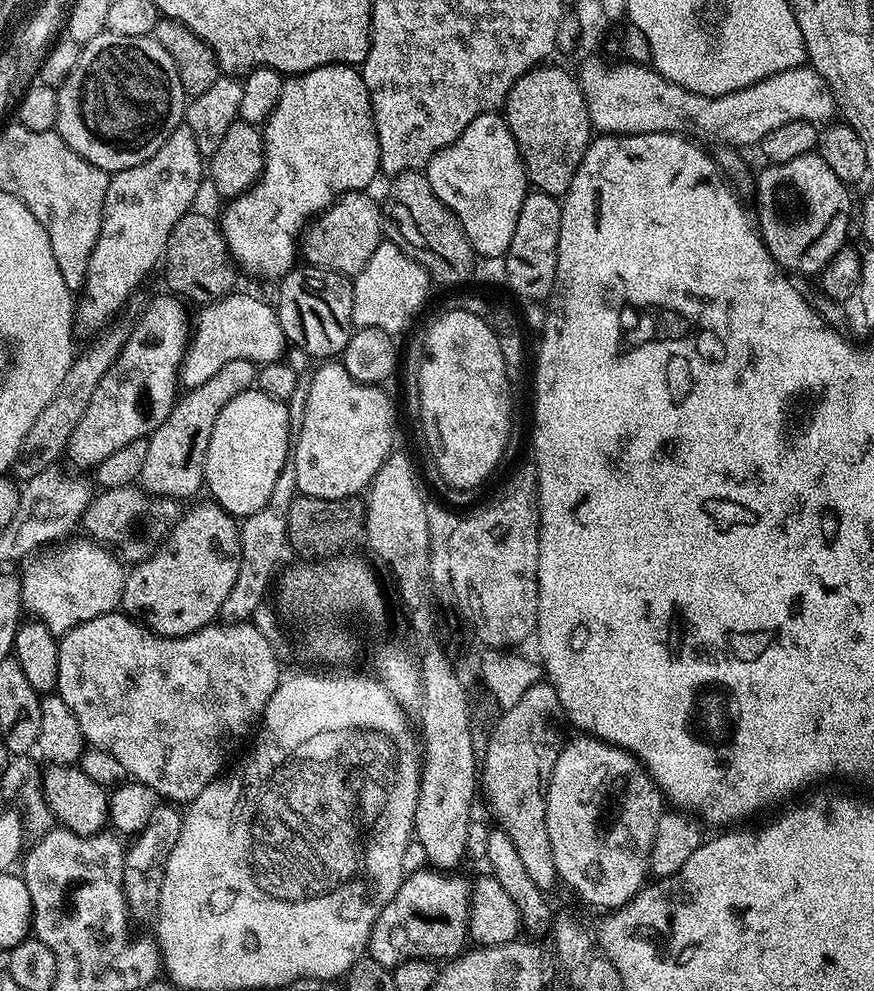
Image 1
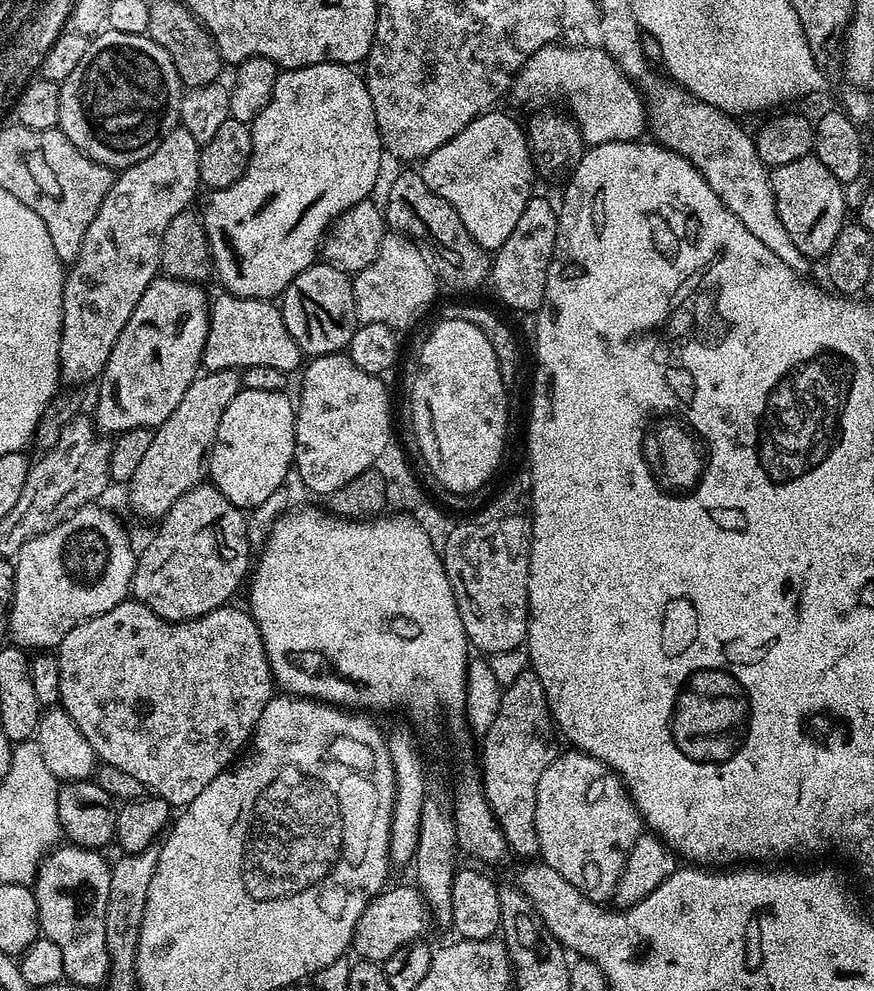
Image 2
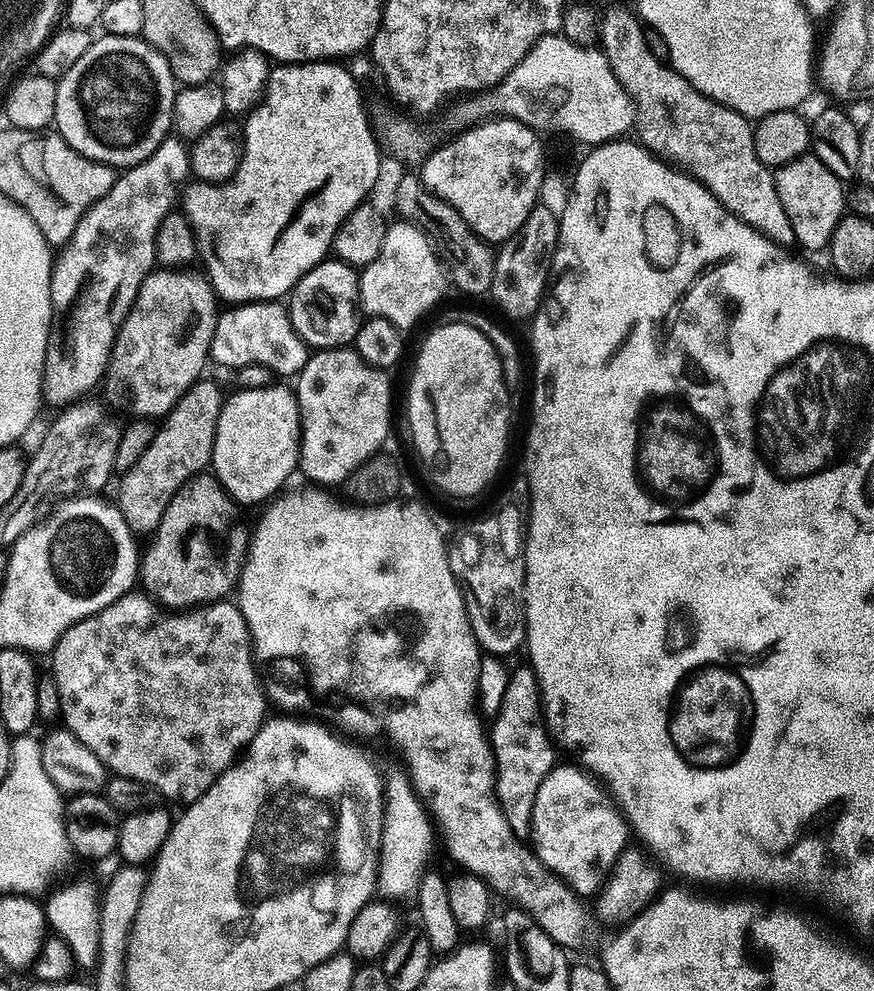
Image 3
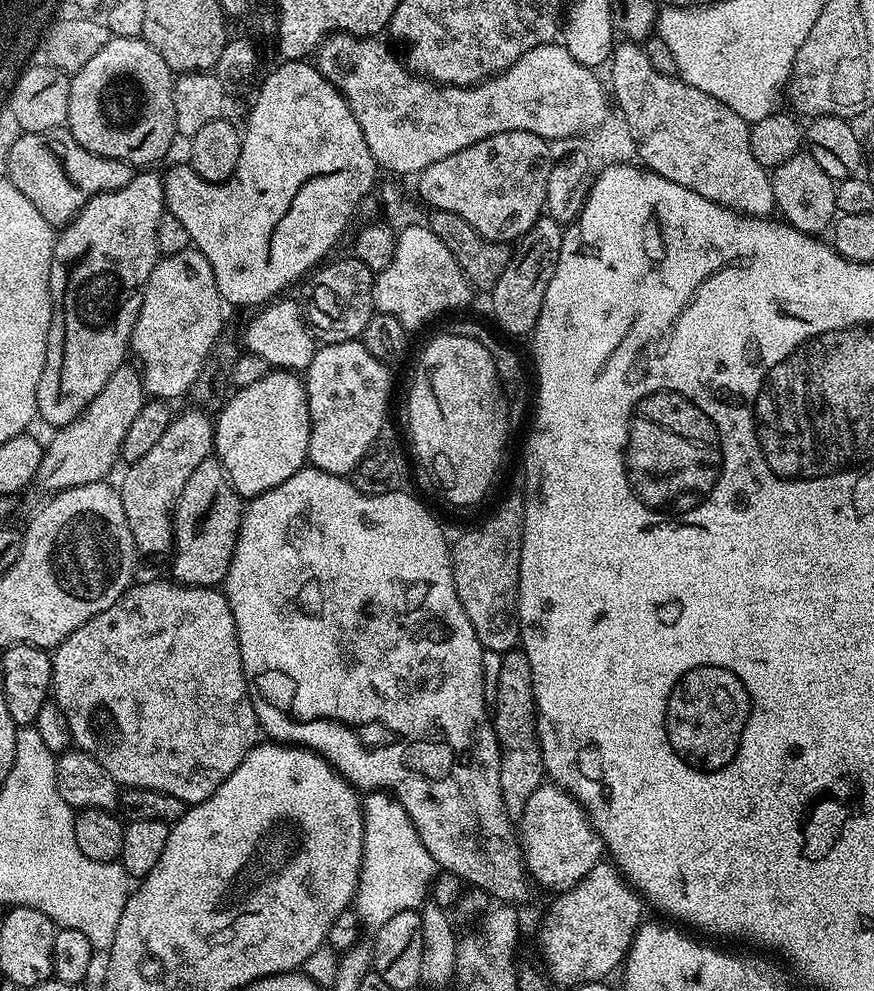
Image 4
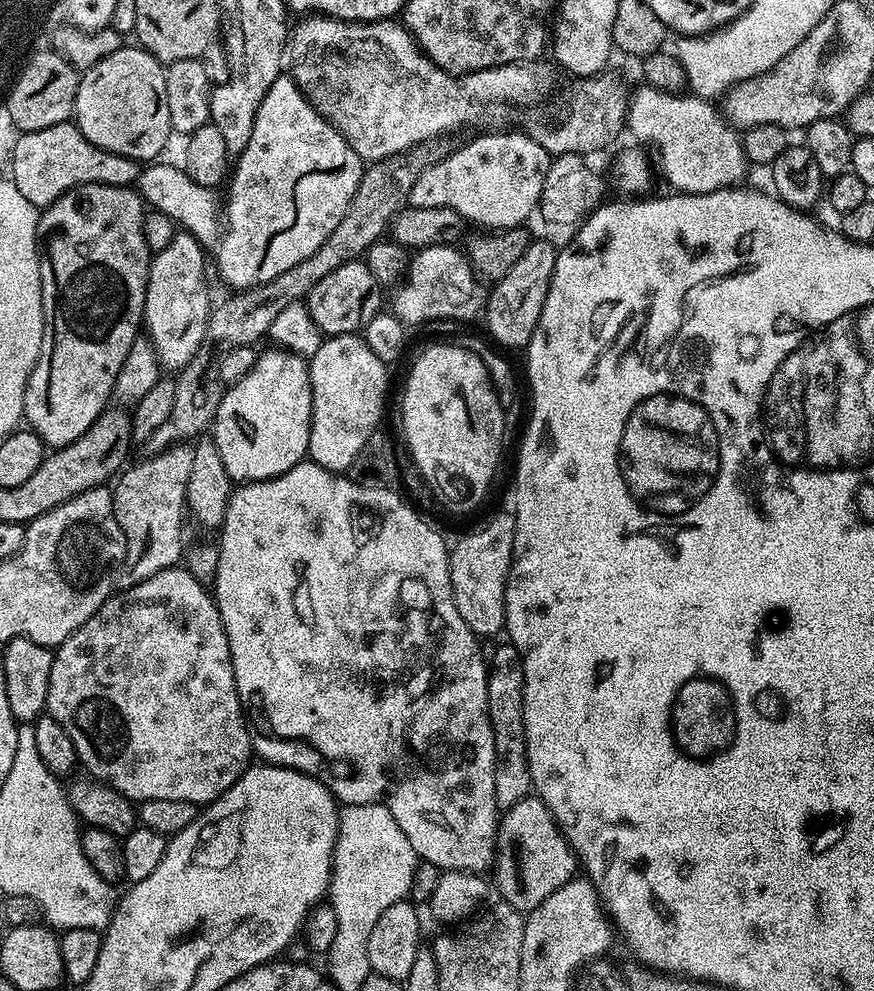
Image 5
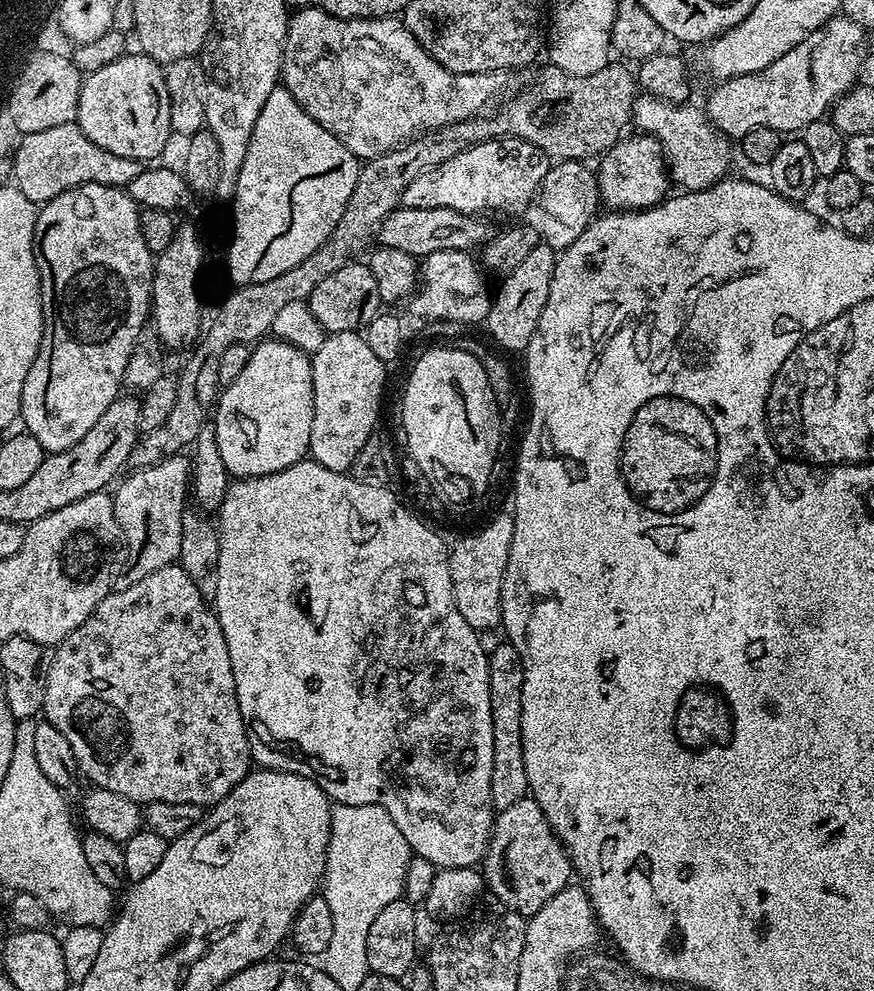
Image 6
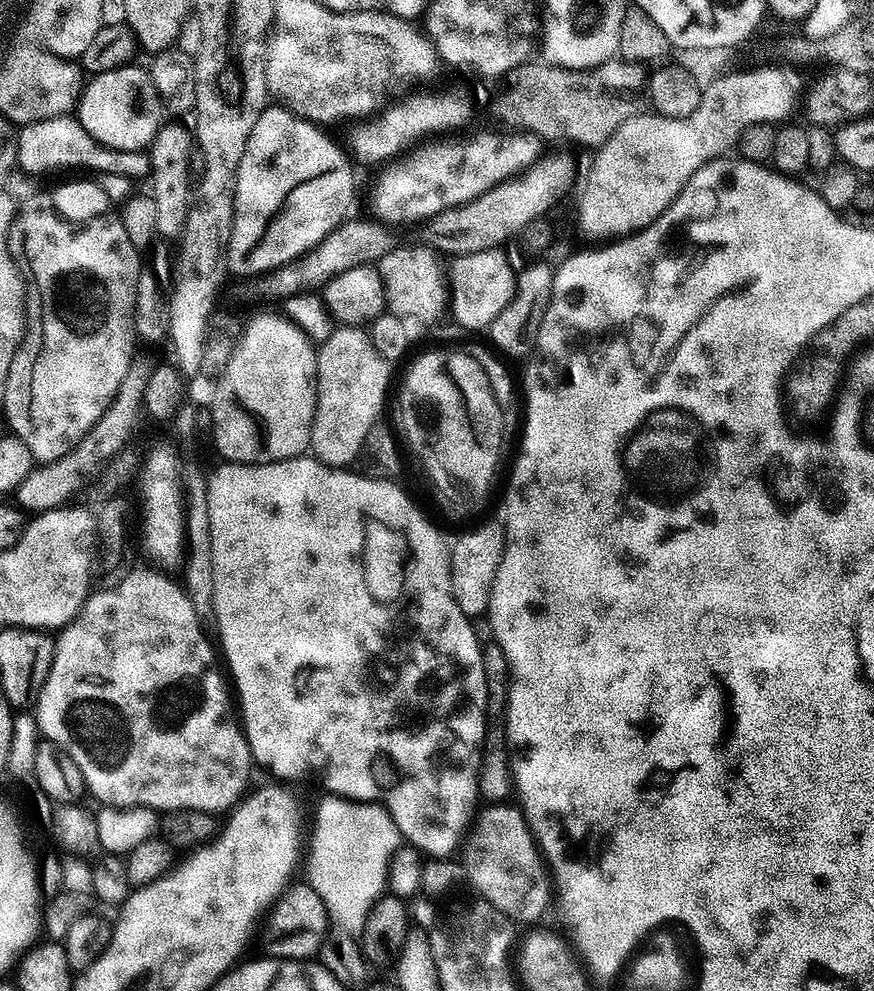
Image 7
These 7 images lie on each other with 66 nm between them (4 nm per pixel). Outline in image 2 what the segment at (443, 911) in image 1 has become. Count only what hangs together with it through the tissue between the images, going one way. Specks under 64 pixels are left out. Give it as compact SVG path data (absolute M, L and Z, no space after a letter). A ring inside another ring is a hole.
M419 887L412 888L392 888L376 896L362 910L362 918L352 931L351 951L362 960L373 960L378 965L383 965L384 961L390 958L400 948L405 948L407 944L417 943L420 936L430 925L430 913L428 904L424 901L424 895Z

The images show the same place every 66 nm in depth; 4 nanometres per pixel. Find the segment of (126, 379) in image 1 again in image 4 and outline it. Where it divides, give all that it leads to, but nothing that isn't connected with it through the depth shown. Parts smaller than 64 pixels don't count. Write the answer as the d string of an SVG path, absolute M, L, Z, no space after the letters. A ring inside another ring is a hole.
M190 246L186 250L182 250L180 255L175 257L174 264L177 264L180 268L164 268L164 264L157 262L154 266L154 270L150 274L150 278L146 282L144 287L144 297L142 298L142 306L140 307L140 313L136 319L136 325L132 331L132 342L130 345L131 355L137 356L139 361L138 367L144 377L144 390L149 397L162 400L165 402L173 402L180 395L191 393L192 385L196 383L197 380L201 379L202 373L200 372L204 368L204 359L212 352L212 347L216 344L216 339L220 336L220 331L224 328L224 308L226 309L226 301L220 296L220 291L218 290L218 282L214 278L214 270L207 266L201 266L204 264L204 256L195 246Z

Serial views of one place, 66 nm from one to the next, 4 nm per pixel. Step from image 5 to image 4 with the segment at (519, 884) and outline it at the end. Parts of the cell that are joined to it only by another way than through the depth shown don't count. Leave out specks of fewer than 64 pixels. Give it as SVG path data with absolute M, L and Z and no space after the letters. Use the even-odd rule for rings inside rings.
M551 782L541 783L534 794L530 794L530 802L526 802L526 810L518 818L518 843L520 845L520 859L533 881L537 880L544 888L567 890L573 888L577 882L584 880L597 864L601 863L606 849L603 840L592 826L584 807L568 792L557 788Z

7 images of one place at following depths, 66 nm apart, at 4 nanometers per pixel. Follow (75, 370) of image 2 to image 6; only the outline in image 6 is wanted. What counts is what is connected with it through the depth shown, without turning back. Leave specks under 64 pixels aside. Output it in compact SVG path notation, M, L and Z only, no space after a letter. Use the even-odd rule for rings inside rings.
M81 184L79 195L84 195L90 207L93 208L89 216L82 216L72 209L72 192L63 192L61 196L55 196L39 209L36 217L36 228L32 232L32 243L36 254L36 269L40 275L40 305L44 315L44 333L38 346L38 354L26 374L26 380L22 382L22 398L20 399L19 419L24 420L23 431L28 432L44 447L45 453L64 452L76 442L92 426L98 418L105 413L116 397L121 395L124 375L126 374L126 362L130 362L130 354L134 350L134 342L138 342L138 334L145 328L150 320L150 305L152 302L152 269L154 267L154 254L146 246L140 230L141 205L133 200L131 194L124 188L115 188L109 184Z

